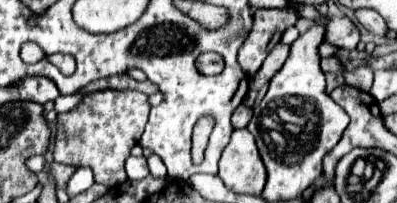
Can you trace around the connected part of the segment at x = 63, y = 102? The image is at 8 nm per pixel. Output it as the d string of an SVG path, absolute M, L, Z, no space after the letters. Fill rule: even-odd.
M68 95L68 97L58 97L58 99L54 99L54 111L56 113L62 113L62 111L70 111L70 109L74 109L76 105L78 105L78 101L82 99L82 95Z

